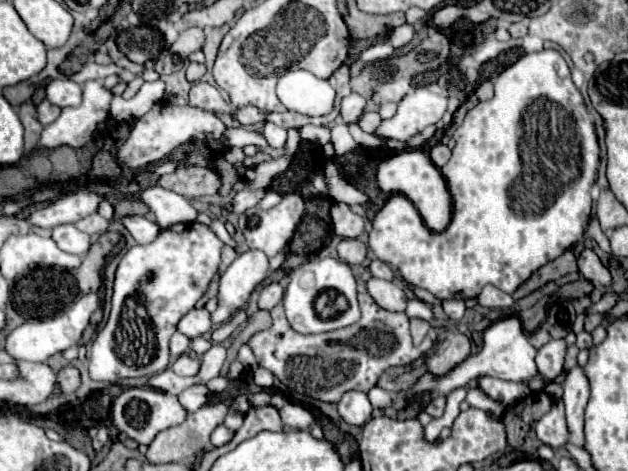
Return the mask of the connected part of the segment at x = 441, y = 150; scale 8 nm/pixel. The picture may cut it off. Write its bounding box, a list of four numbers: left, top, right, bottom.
[430,143,450,167]

